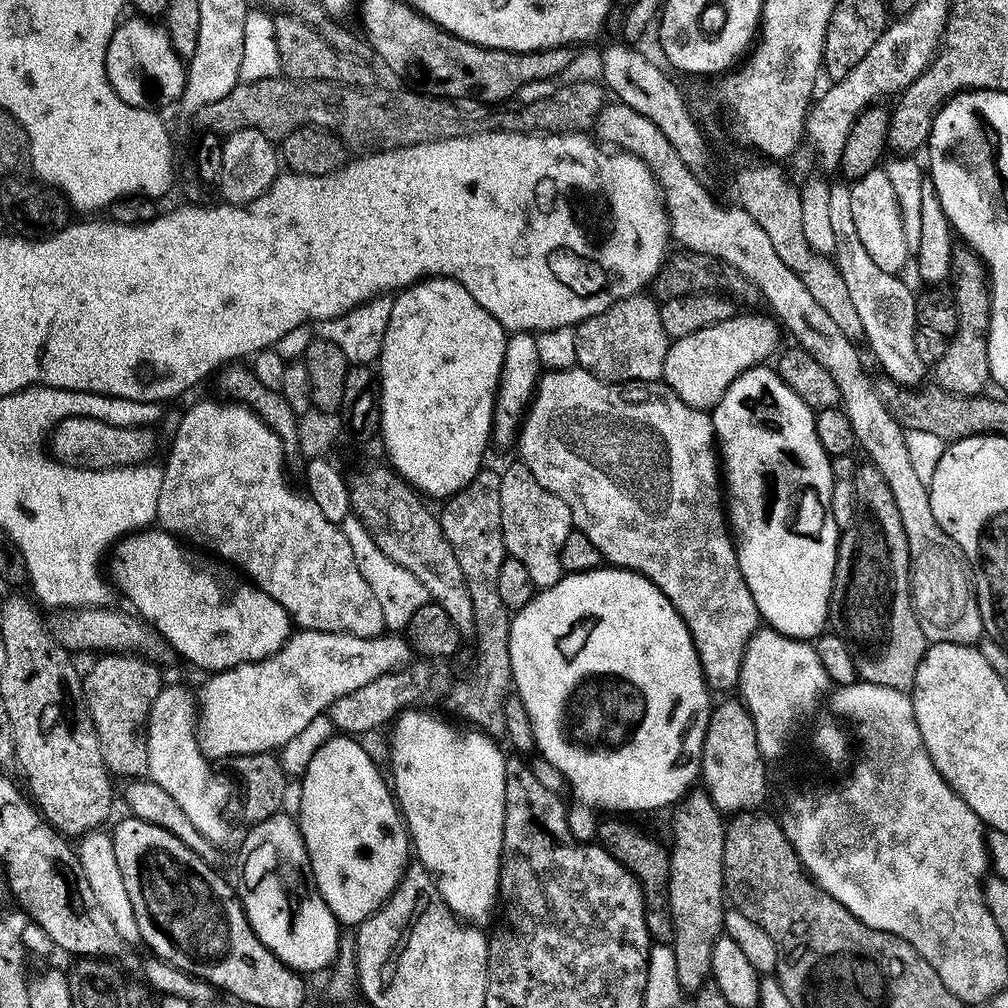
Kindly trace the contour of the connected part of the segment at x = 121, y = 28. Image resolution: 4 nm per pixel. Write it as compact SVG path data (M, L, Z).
M139 14L133 17L117 23L106 46L104 69L110 86L131 108L156 110L161 107L159 104L175 105L184 93L185 61L172 49L168 33L159 23Z

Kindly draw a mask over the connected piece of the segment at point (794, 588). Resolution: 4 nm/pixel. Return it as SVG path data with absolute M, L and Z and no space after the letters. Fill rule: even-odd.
M757 366L746 370L732 385L724 391L722 398L716 407L711 409L710 412L712 418L712 430L715 439L718 441L718 452L722 457L722 476L726 481L726 516L730 521L731 531L734 533L734 541L737 554L737 564L741 568L742 578L745 579L746 586L749 587L750 594L753 595L753 600L757 604L757 610L759 612L759 619L763 621L769 629L776 632L780 632L784 636L788 636L790 639L800 640L800 641L811 641L813 638L820 635L821 632L825 631L826 625L830 620L830 613L828 610L828 602L832 598L832 579L834 578L834 566L836 565L836 546L840 539L841 529L839 527L835 528L832 524L824 524L824 519L828 516L828 503L832 500L832 486L834 486L834 479L831 474L831 464L829 461L829 456L826 454L826 450L822 450L822 442L818 442L818 434L816 433L816 417L814 415L813 409L806 406L806 402L802 402L802 398L798 398L798 394L794 394L794 390L790 390L790 386L786 386L786 382L782 382L782 378L768 366Z

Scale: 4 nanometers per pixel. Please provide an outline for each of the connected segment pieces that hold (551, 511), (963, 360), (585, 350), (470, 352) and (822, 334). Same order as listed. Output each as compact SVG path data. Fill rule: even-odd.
M523 462L515 463L503 469L500 477L499 502L502 507L504 548L526 566L537 589L543 590L556 584L564 574L560 550L573 531L572 515L562 498L546 491Z
M957 249L953 253L956 280L952 293L958 310L956 332L948 340L945 356L934 366L935 383L954 396L979 396L989 387L990 350L988 349L988 327L992 294L983 261L971 251Z
M648 294L627 296L575 325L577 365L609 382L659 381L664 374L670 343L670 337L662 326L660 307Z
M425 278L410 288L405 288L393 299L393 310L390 312L389 325L382 342L378 359L378 379L380 381L380 431L384 436L384 448L388 451L387 463L395 469L397 475L405 480L416 492L428 496L440 496L447 498L455 492L460 492L474 479L476 473L481 471L484 460L484 447L487 449L492 435L492 412L495 410L496 390L499 386L500 375L503 372L503 356L506 354L506 346L509 333L495 318L474 298L460 283L451 278Z
M608 102L598 114L594 136L605 145L615 146L629 152L631 156L637 156L651 170L660 186L664 206L670 217L671 239L675 243L677 240L681 249L710 254L740 270L750 282L757 285L761 297L766 302L768 299L769 306L773 308L771 311L778 317L783 331L787 335L789 332L799 347L814 354L814 358L818 358L818 362L830 370L830 378L838 382L840 404L850 418L850 426L854 426L859 451L864 451L868 455L865 456L867 463L873 464L878 474L886 478L886 486L894 496L894 506L898 506L902 530L906 530L906 542L910 550L908 571L912 582L912 609L918 626L922 626L922 634L934 644L950 642L979 645L980 636L985 635L985 630L969 569L955 542L944 533L942 526L938 526L938 518L934 518L930 506L928 484L918 474L918 470L914 470L914 462L910 462L910 453L906 451L905 429L888 413L880 401L880 395L876 393L873 381L868 381L854 341L846 338L846 334L842 334L842 329L834 323L834 318L830 318L830 314L826 314L826 310L814 302L814 294L802 286L802 278L798 278L798 274L794 274L794 270L790 270L790 266L778 258L766 230L762 230L762 226L758 226L758 222L754 222L754 218L750 218L744 208L723 208L715 200L716 196L705 189L702 182L687 169L686 163L678 158L677 151L666 140L666 134L662 134L662 130L658 130L650 118L642 118L638 110L630 110L630 106L625 104Z

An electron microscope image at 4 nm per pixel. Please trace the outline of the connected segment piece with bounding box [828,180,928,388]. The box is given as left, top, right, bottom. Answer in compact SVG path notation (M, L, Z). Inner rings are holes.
M844 180L831 181L829 183L830 201L829 201L829 215L830 223L832 223L835 250L832 255L833 263L842 274L842 280L846 282L846 290L850 293L850 298L853 299L853 305L862 321L864 330L863 337L882 366L883 375L896 384L904 387L919 387L924 381L923 378L928 372L928 366L920 360L919 352L916 348L916 332L919 328L917 322L917 304L915 291L911 291L909 286L902 280L900 276L895 273L883 271L877 263L870 258L866 252L866 246L862 245L862 240L858 235L858 228L854 225L853 214L853 198L852 187Z

